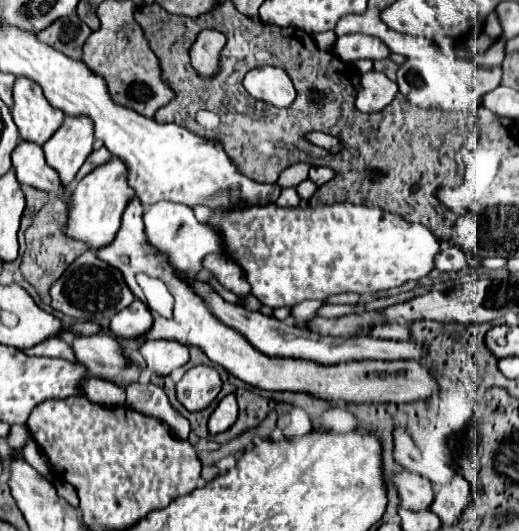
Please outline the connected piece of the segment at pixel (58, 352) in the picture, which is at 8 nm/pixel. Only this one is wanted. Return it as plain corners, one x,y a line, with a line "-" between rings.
53,336
51,340
43,340
43,344
35,344
35,348
27,348
23,352
27,352
29,356
51,356
51,358
63,358
63,360
77,362
71,344
57,336

